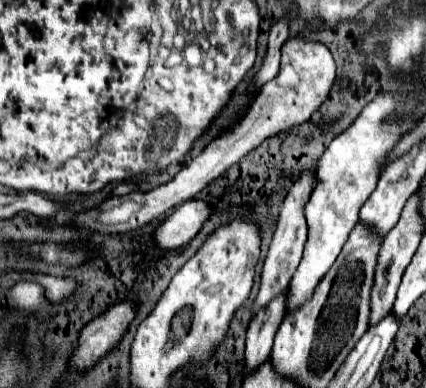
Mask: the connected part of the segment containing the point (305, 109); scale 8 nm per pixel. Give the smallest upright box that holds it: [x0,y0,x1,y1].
[77,40,335,234]

